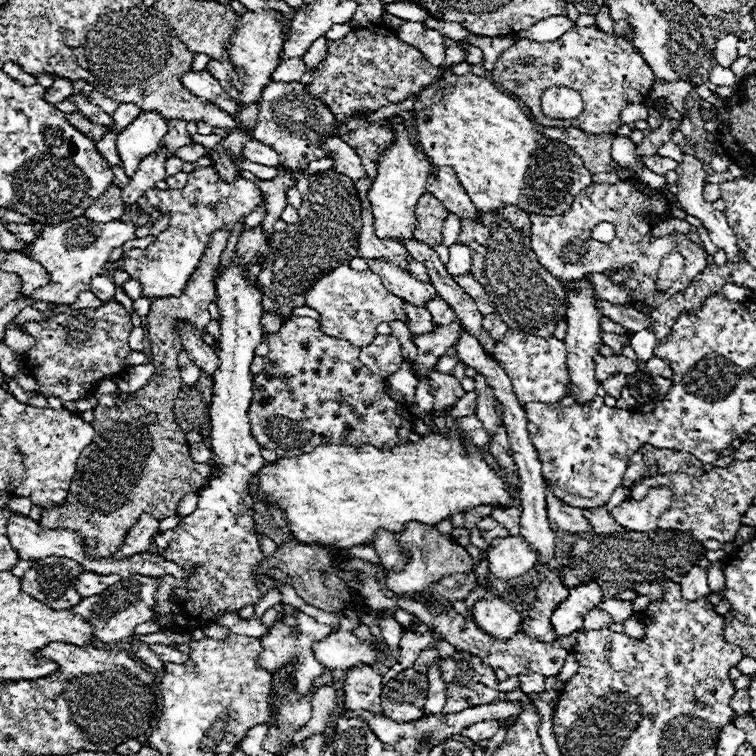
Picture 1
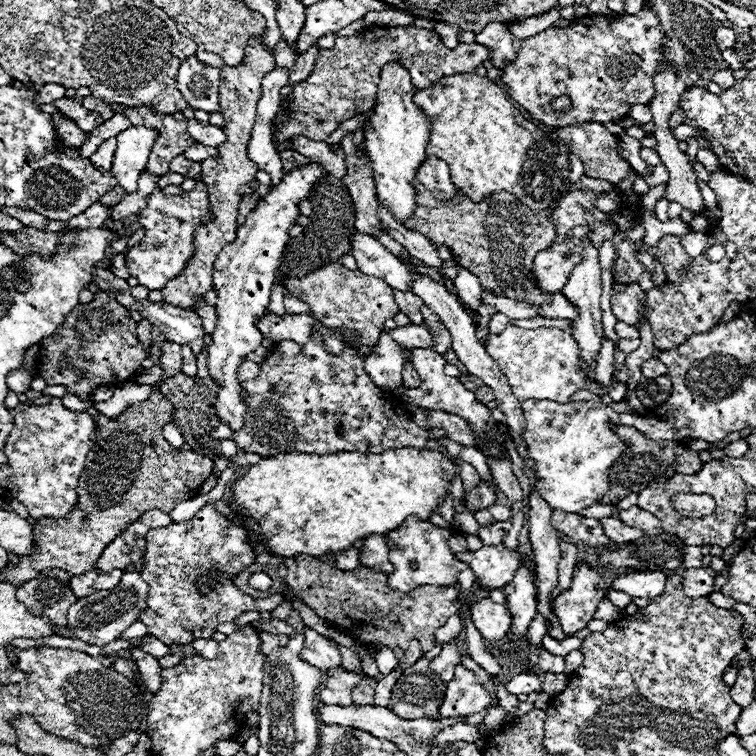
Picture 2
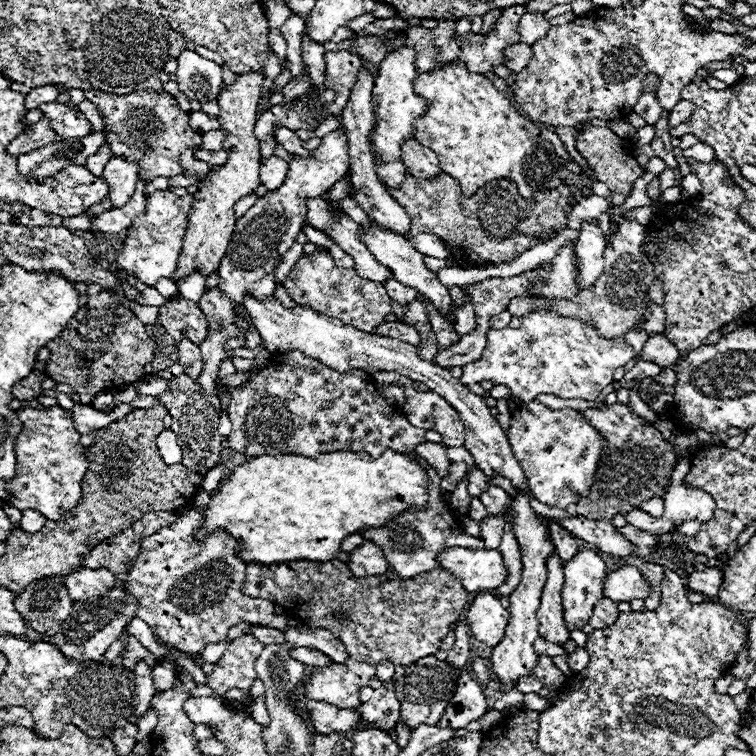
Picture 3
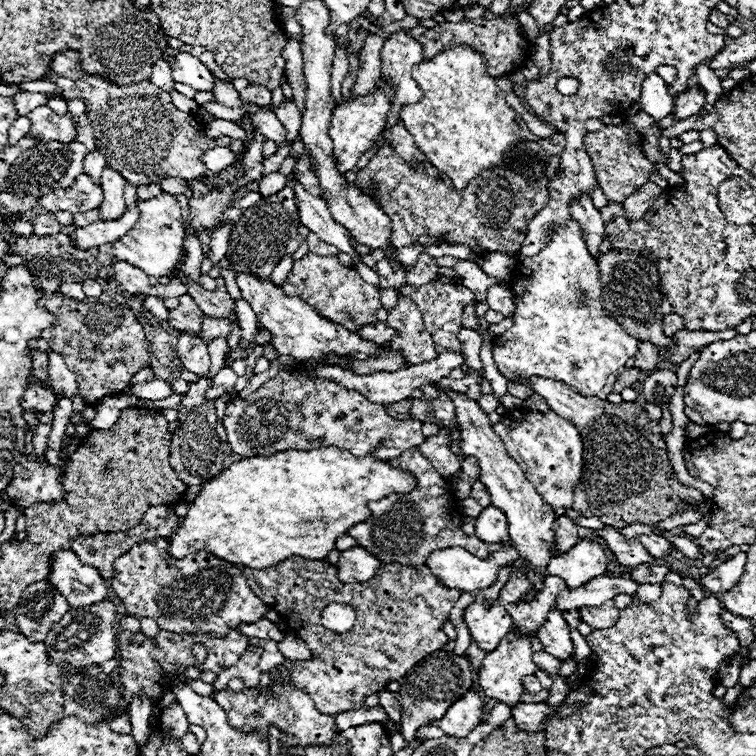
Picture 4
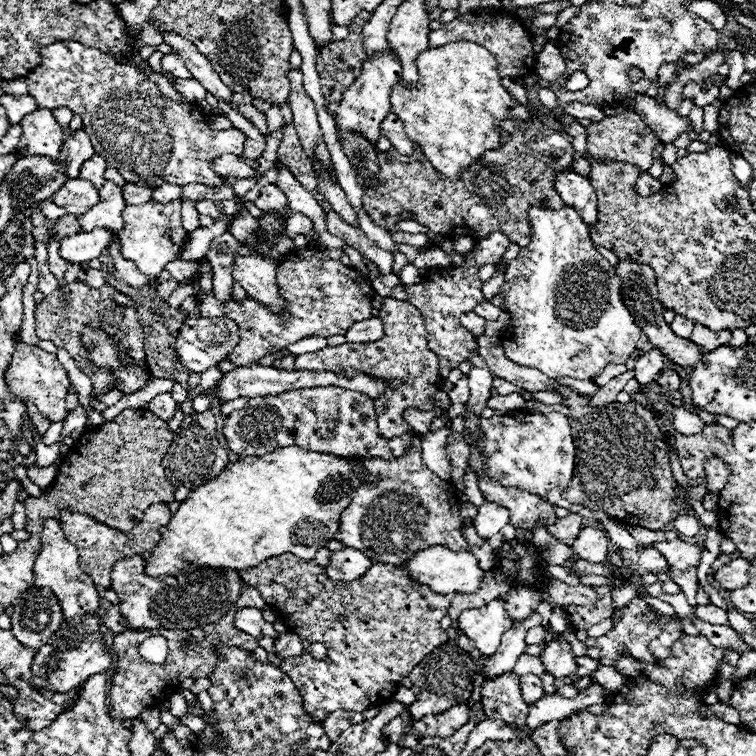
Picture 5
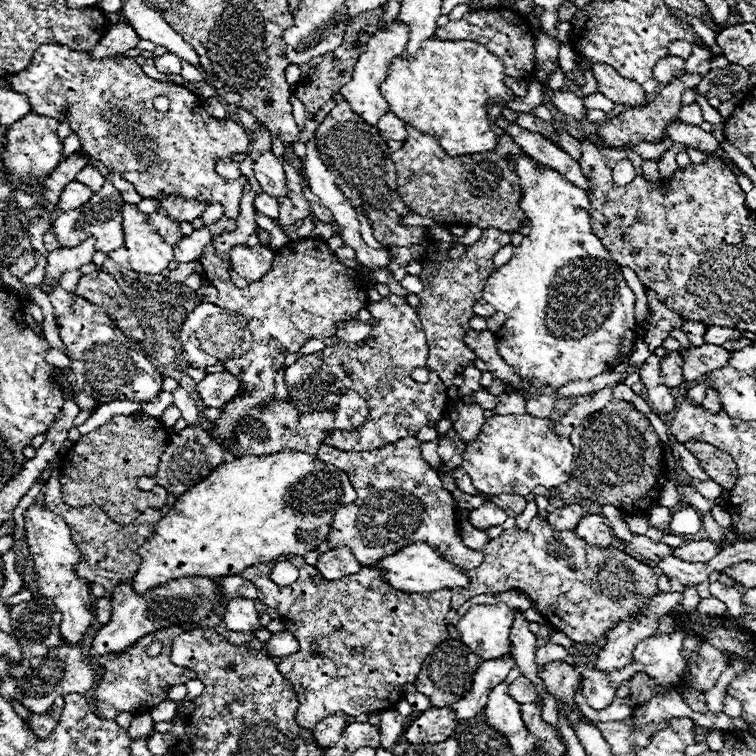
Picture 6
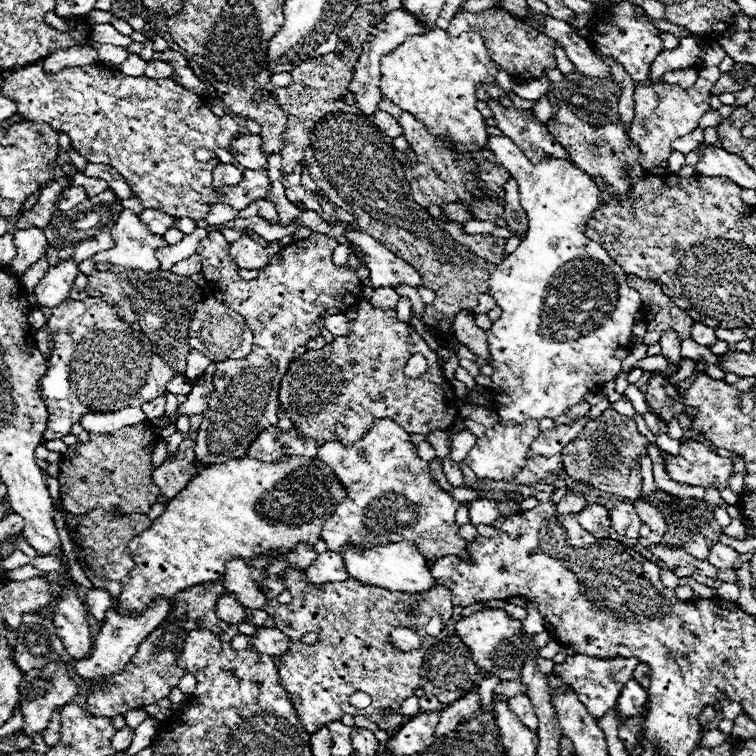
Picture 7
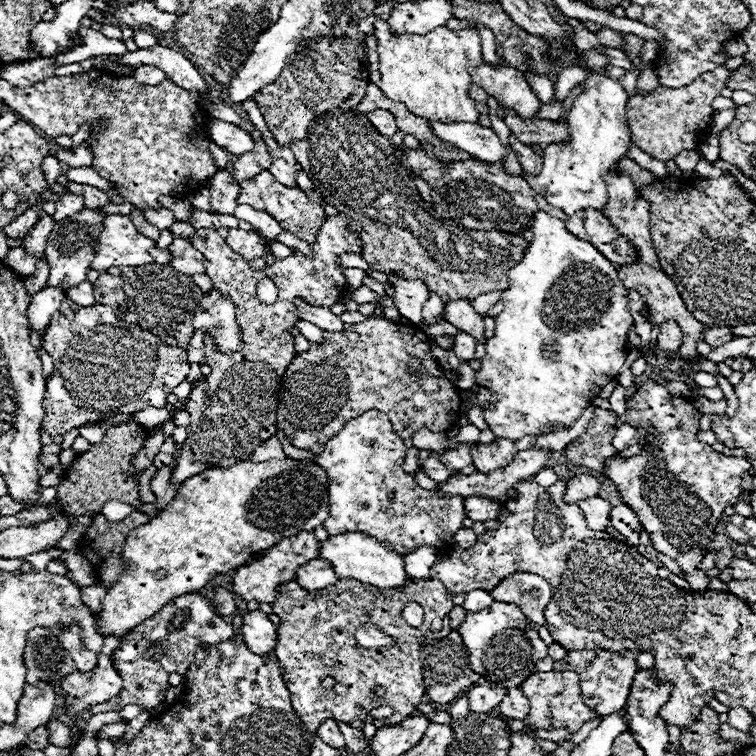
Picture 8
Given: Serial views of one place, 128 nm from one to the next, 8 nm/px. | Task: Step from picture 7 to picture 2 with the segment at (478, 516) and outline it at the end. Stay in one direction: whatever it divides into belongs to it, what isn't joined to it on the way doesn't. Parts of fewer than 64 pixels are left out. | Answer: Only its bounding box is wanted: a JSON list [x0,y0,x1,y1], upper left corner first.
[478,522,504,546]

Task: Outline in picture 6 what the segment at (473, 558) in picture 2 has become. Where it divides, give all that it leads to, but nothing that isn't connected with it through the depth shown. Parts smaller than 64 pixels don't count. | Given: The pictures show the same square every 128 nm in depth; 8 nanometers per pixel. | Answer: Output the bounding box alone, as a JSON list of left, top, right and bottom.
[374,542,468,592]

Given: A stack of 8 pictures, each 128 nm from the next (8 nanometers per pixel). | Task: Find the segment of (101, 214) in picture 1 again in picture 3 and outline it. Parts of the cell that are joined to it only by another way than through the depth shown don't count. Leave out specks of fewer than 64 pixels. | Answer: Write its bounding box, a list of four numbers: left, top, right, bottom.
[62,214,92,232]

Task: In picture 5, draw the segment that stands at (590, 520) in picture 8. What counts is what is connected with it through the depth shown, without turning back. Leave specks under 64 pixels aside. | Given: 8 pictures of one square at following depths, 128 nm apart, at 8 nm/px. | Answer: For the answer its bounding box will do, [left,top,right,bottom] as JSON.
[572,522,610,564]

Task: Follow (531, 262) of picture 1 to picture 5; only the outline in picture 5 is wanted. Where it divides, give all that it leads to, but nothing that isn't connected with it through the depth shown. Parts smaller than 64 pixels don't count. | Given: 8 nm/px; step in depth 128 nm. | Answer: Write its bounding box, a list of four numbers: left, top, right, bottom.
[364,120,574,246]

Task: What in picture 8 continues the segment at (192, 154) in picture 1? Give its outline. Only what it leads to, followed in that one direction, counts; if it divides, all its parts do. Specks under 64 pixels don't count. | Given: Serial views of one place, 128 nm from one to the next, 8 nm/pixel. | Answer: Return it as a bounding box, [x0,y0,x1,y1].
[208,170,240,214]

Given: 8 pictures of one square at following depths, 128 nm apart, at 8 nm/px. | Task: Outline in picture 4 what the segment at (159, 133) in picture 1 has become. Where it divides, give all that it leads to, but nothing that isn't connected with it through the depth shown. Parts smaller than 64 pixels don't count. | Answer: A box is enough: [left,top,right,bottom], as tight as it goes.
[98,166,128,220]

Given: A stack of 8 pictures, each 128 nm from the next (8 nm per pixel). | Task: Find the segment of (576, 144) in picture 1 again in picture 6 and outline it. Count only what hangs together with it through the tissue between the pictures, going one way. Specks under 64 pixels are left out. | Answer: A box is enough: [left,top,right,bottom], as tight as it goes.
[598,74,702,148]

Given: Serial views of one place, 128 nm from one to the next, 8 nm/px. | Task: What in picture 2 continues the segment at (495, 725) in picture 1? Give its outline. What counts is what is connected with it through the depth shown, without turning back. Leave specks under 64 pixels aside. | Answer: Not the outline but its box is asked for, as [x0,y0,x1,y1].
[432,724,480,744]

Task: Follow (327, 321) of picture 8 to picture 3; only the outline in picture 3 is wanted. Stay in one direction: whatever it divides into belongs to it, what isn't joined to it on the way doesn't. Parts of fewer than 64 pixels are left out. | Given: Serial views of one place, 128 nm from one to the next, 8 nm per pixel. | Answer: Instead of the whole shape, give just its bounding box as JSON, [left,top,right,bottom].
[372,322,420,346]

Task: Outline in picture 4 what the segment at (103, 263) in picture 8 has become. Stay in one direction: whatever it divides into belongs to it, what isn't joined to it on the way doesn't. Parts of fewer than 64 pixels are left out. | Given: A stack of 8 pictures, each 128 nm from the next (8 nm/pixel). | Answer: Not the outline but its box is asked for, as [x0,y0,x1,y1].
[112,192,186,278]

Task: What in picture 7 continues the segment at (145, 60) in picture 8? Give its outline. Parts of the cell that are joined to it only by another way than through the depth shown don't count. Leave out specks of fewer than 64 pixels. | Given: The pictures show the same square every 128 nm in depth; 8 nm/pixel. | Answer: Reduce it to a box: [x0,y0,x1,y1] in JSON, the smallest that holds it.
[152,50,210,96]

